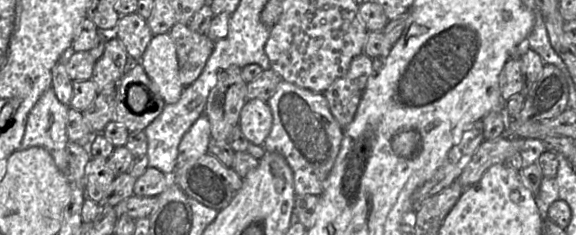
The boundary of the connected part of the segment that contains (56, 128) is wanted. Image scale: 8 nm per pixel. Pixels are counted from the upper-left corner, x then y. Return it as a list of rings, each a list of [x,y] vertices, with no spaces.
[[[51,87],[47,89],[28,114],[25,132],[17,150],[42,147],[50,153],[58,169],[65,172],[68,169],[69,108],[58,100]]]

